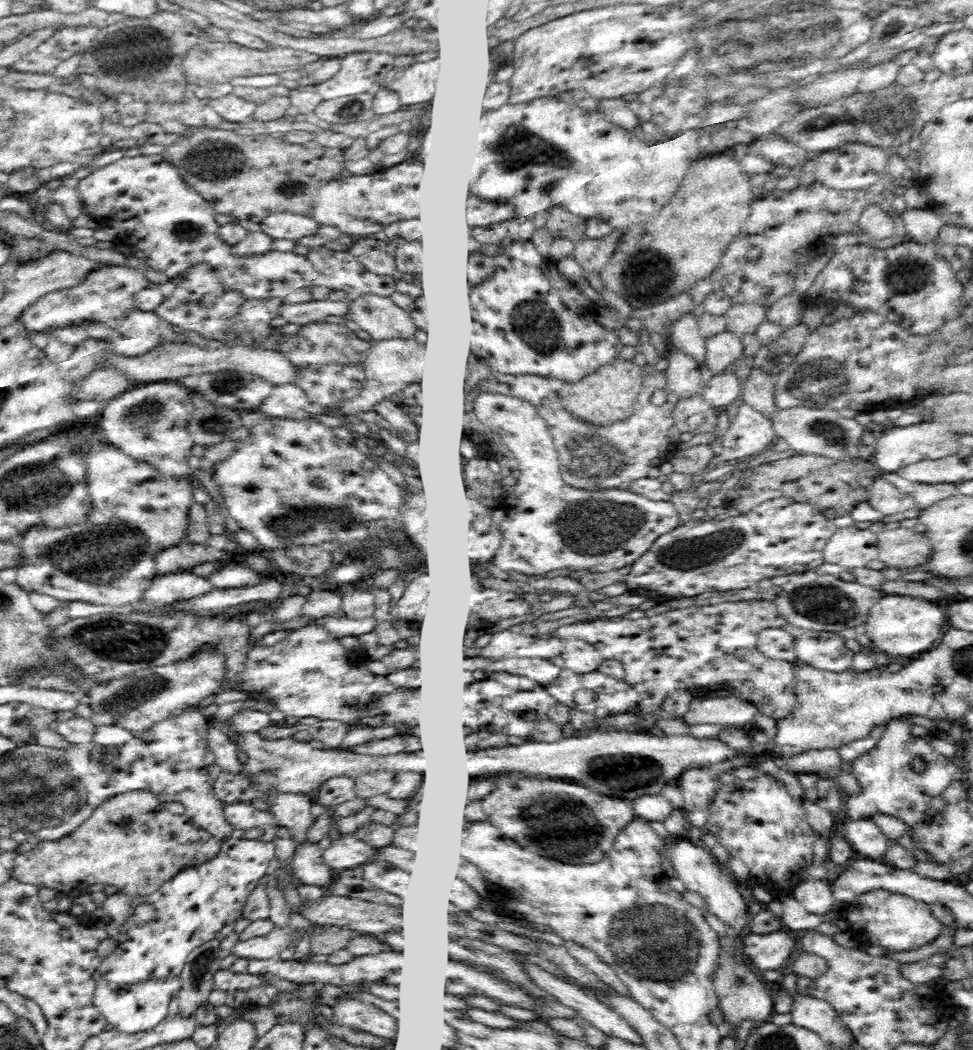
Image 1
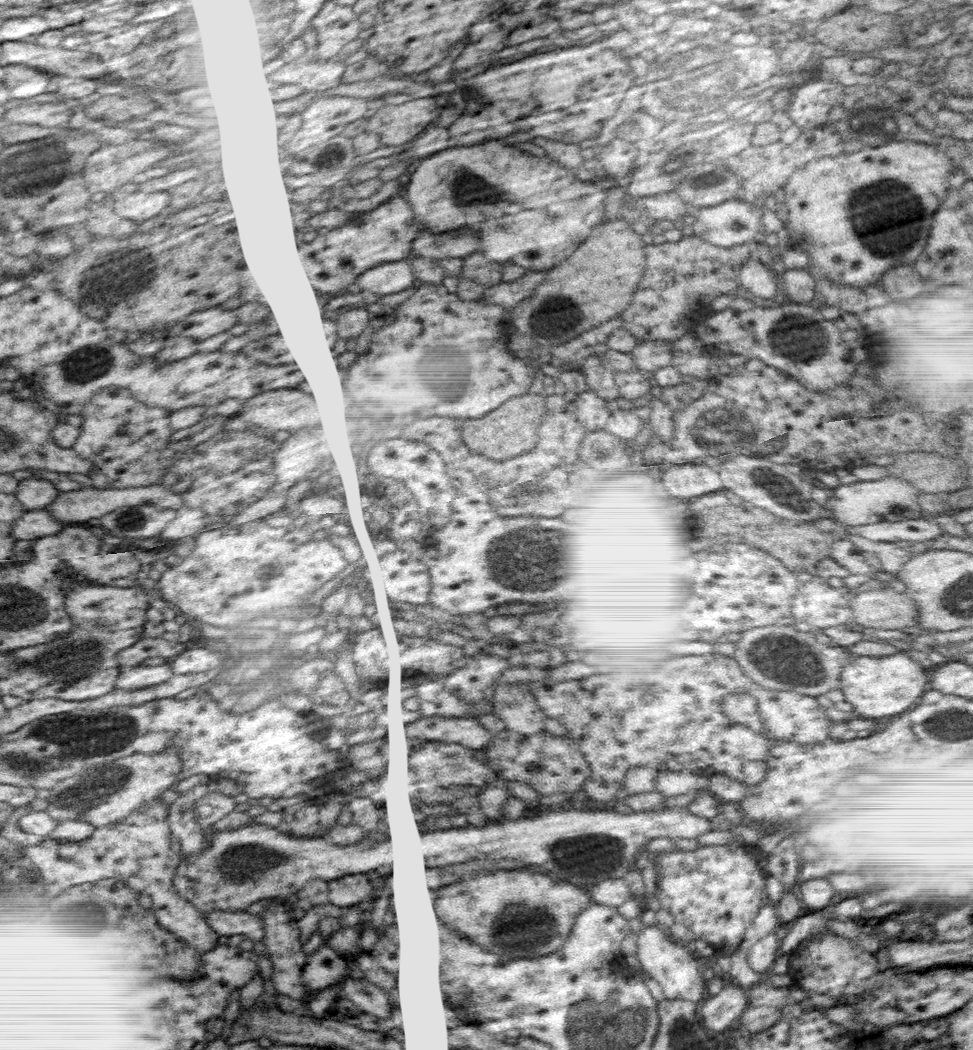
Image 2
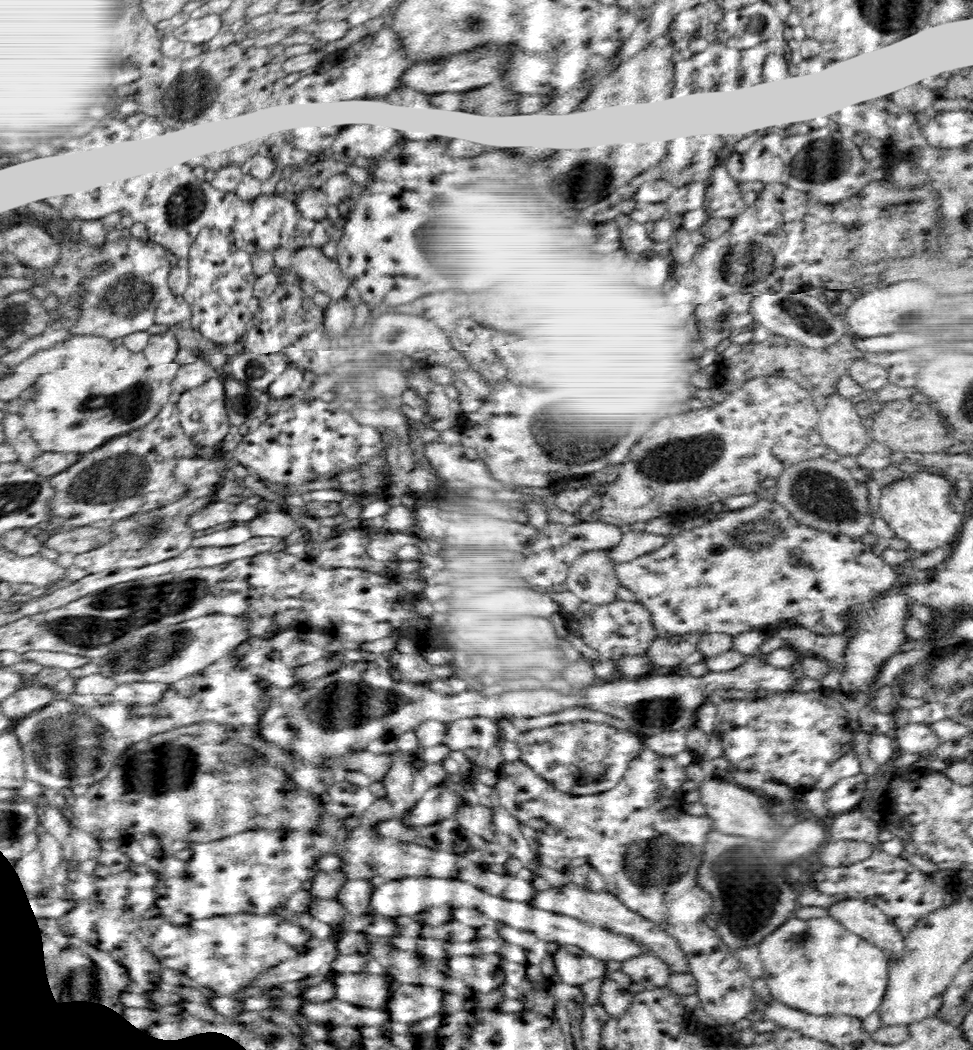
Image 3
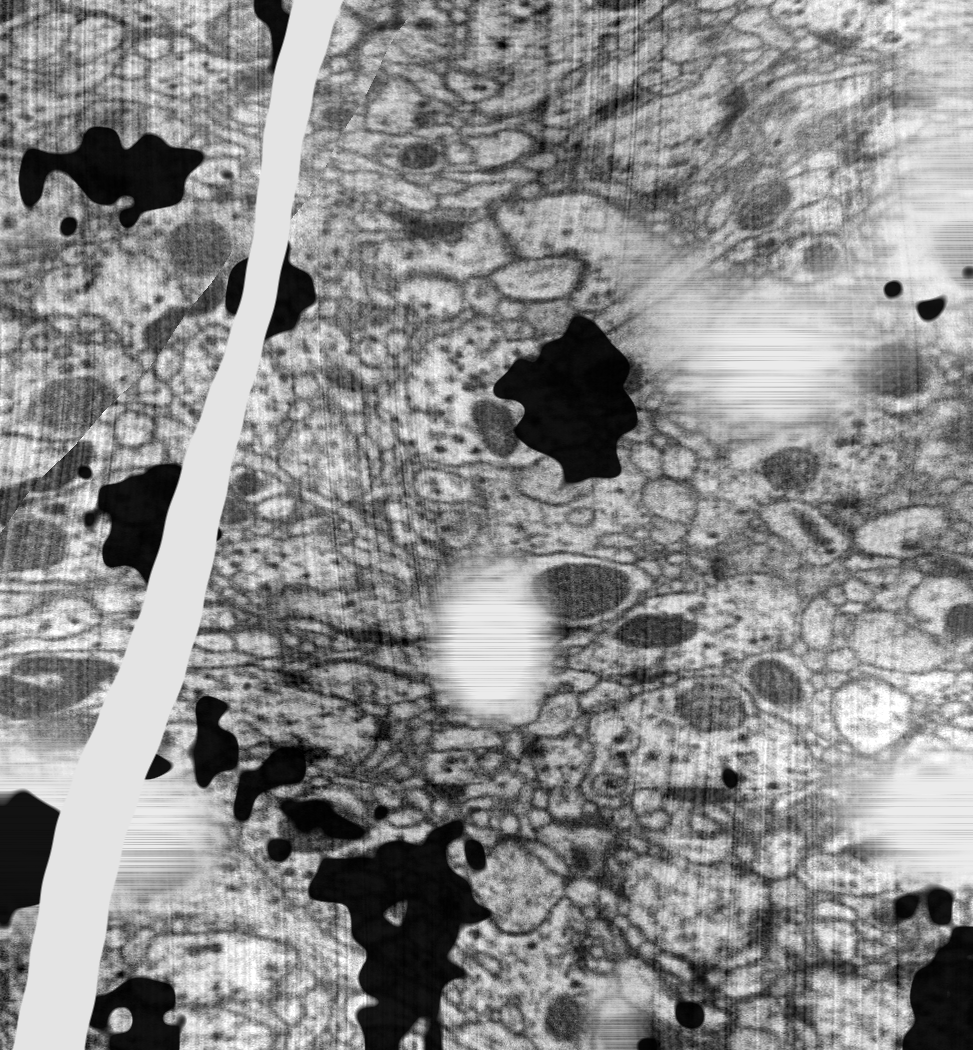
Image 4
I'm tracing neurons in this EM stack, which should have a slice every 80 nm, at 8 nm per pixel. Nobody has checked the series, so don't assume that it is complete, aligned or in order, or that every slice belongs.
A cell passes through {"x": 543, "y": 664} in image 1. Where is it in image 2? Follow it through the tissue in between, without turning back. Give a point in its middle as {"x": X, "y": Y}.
{"x": 468, "y": 732}

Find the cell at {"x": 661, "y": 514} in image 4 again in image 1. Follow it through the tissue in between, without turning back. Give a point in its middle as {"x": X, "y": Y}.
{"x": 693, "y": 416}

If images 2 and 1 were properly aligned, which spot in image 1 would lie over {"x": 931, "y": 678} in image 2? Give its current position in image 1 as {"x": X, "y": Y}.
{"x": 952, "y": 615}

